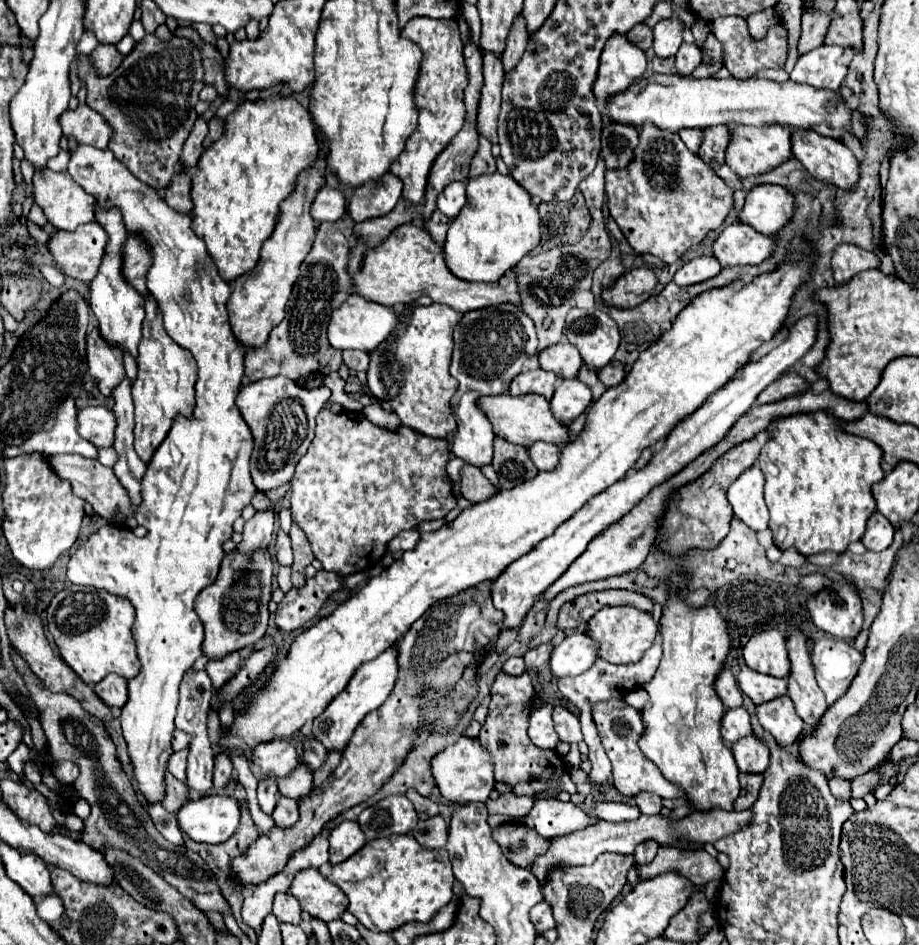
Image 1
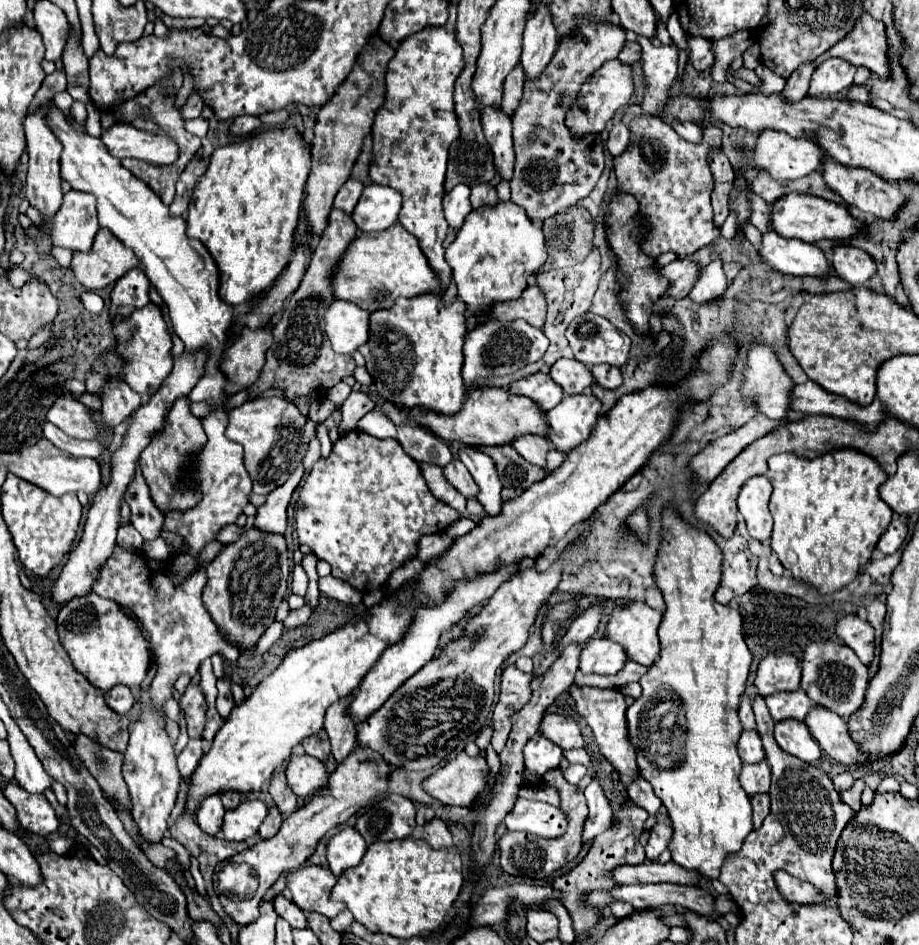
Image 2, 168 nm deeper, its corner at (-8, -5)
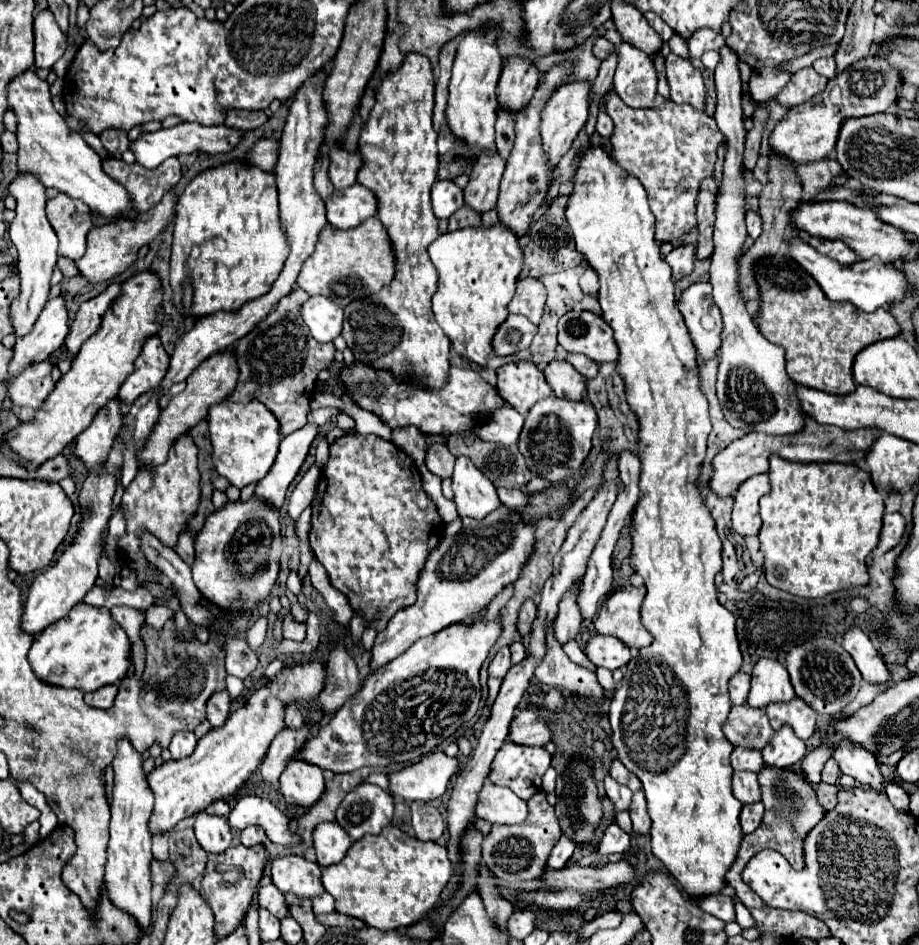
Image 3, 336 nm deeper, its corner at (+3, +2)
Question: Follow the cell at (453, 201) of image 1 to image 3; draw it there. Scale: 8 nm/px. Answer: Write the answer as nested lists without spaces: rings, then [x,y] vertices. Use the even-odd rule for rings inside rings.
[[[436,180],[432,186],[432,206],[436,218],[450,218],[464,204],[464,192],[450,180]]]

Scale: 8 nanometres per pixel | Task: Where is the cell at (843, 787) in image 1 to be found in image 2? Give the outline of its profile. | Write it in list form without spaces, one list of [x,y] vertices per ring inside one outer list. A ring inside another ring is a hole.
[[[837,773],[835,777],[833,777],[833,785],[835,785],[835,789],[841,793],[841,791],[845,791],[845,789],[849,789],[851,785],[853,785],[853,777],[851,777],[851,773]]]

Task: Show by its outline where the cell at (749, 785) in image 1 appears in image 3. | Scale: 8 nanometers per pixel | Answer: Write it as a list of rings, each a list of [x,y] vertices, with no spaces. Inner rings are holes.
[[[754,802],[754,804],[744,804],[742,812],[740,812],[740,824],[742,824],[742,832],[750,834],[752,830],[758,828],[760,820],[762,820],[762,812],[764,812],[764,804],[762,802]]]

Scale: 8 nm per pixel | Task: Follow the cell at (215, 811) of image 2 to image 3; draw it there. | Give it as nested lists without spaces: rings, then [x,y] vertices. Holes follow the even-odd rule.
[[[198,812],[194,818],[196,818],[194,822],[196,838],[206,852],[220,854],[230,846],[232,834],[228,830],[228,822],[224,822],[224,816]]]

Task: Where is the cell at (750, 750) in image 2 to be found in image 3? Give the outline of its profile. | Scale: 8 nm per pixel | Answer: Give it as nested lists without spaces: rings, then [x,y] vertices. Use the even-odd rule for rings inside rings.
[[[734,746],[734,752],[732,752],[732,768],[734,770],[752,770],[752,772],[758,772],[762,766],[764,766],[764,760],[762,760],[760,750]]]

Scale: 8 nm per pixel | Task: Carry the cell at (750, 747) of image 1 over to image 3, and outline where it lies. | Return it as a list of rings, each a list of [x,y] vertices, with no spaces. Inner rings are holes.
[[[734,772],[732,792],[742,804],[752,804],[760,800],[760,786],[756,772]]]

